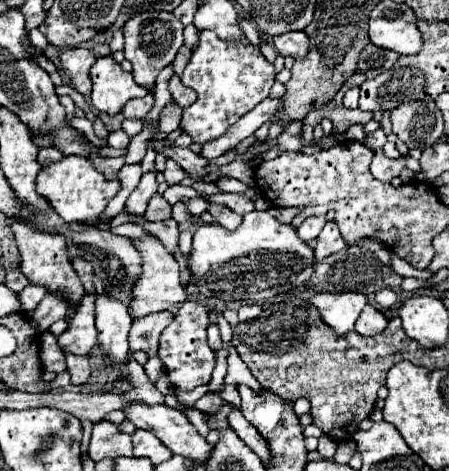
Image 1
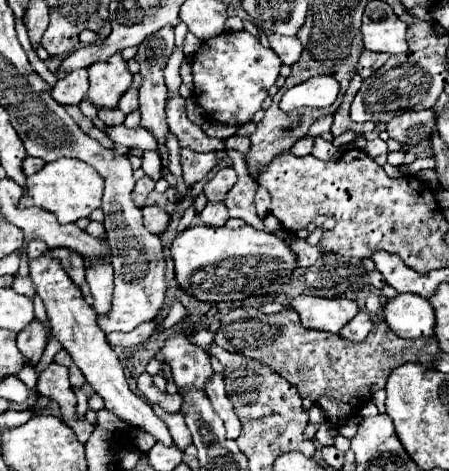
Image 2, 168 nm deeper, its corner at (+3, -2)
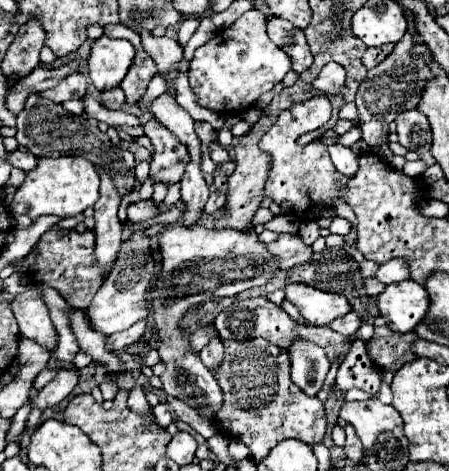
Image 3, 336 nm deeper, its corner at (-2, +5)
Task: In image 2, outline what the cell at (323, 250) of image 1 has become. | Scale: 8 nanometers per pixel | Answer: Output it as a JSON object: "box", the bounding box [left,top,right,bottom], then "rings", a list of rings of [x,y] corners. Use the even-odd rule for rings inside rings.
{"box":[287,237,325,267],"rings":[[[291,237],[291,239],[287,239],[287,243],[289,243],[291,251],[297,255],[297,259],[299,259],[297,265],[299,267],[311,267],[311,265],[317,263],[319,257],[325,255],[325,251],[323,251],[323,247],[319,243],[309,245],[305,239],[299,239],[299,237]]]}

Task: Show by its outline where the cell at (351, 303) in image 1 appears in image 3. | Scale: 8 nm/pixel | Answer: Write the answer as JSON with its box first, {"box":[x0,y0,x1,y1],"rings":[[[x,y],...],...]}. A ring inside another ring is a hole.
{"box":[284,284,352,326],"rings":[[[288,284],[284,292],[286,300],[292,302],[300,310],[300,314],[314,326],[326,326],[352,310],[344,296],[322,292],[306,284]]]}

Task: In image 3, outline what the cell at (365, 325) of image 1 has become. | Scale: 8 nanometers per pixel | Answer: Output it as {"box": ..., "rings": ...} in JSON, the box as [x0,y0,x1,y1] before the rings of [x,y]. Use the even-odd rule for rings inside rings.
{"box":[330,312,362,336],"rings":[[[348,312],[346,316],[330,322],[330,328],[332,328],[334,332],[342,334],[342,336],[350,336],[350,334],[354,334],[354,332],[360,328],[360,324],[362,324],[360,316],[358,316],[356,312]]]}

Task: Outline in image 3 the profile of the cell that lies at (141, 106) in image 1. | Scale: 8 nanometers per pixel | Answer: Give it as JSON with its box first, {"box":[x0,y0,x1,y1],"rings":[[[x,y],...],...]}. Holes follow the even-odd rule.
{"box":[120,48,158,104],"rings":[[[138,48],[136,56],[132,60],[132,66],[120,84],[122,90],[126,92],[128,104],[136,104],[144,96],[144,92],[156,72],[158,70],[154,68],[154,60],[150,60],[148,52],[144,48]]]}

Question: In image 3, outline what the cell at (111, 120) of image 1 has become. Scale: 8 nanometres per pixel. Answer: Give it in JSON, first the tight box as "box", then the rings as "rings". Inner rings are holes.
{"box":[100,86,126,110],"rings":[[[116,86],[116,88],[108,88],[108,90],[102,90],[100,96],[102,96],[102,104],[104,104],[106,108],[114,108],[114,110],[122,110],[122,104],[126,102],[124,92],[122,92],[120,86]]]}

